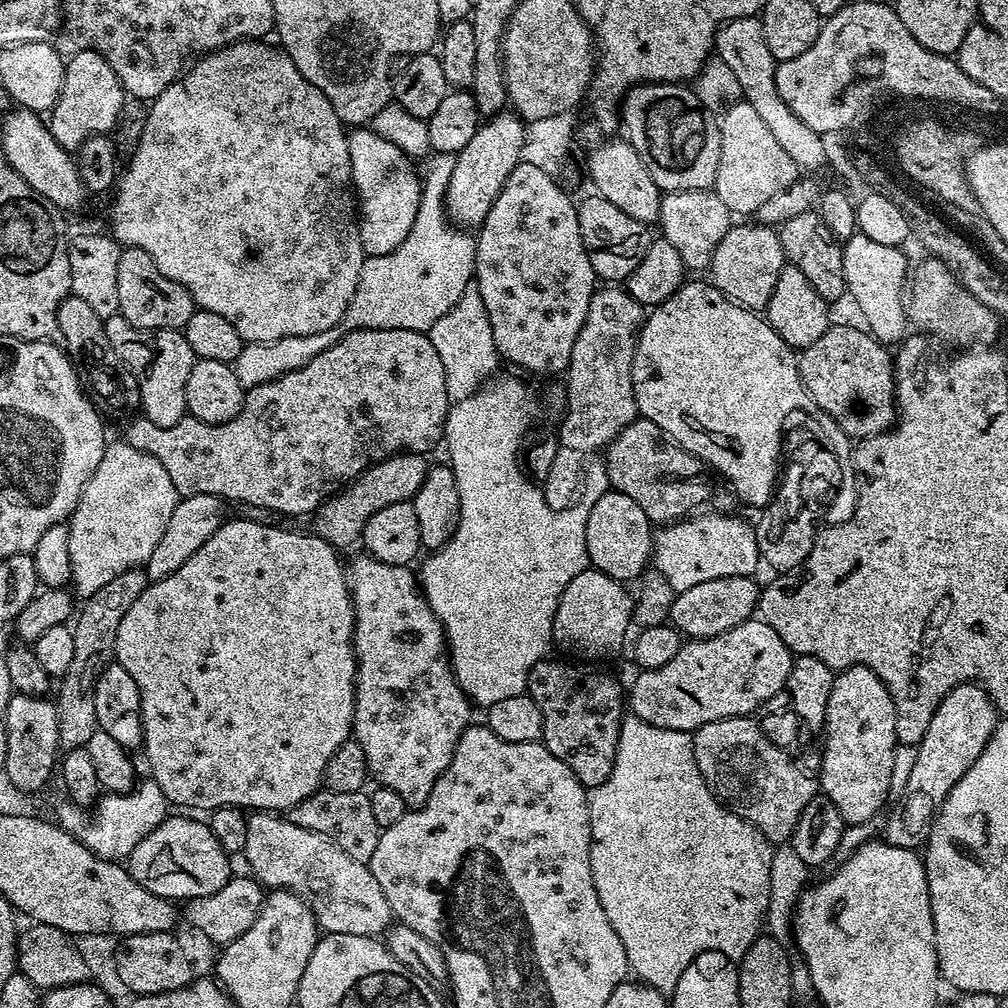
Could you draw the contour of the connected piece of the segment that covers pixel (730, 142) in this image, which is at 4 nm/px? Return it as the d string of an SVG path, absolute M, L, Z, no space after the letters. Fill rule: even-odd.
M741 102L724 109L720 124L720 165L714 191L726 202L729 213L755 213L766 198L789 188L796 179L797 165L784 153L782 146L778 146L774 134L770 134L766 122L762 122L752 104Z

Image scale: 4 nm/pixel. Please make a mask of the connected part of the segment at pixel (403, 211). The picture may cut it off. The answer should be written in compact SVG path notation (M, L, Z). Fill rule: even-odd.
M360 126L348 132L348 149L352 163L352 183L358 201L358 219L360 222L360 241L365 257L381 256L395 252L396 247L410 234L416 221L420 205L421 177L412 169L413 161L405 152L398 150L394 142L382 138L371 127Z

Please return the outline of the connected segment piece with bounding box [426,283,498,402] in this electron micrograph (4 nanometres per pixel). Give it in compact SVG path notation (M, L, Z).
M475 283L468 284L458 302L438 322L429 328L427 334L431 345L438 352L446 378L447 396L452 402L466 402L475 395L482 382L498 365L498 353L494 346L493 328L490 326L486 306Z

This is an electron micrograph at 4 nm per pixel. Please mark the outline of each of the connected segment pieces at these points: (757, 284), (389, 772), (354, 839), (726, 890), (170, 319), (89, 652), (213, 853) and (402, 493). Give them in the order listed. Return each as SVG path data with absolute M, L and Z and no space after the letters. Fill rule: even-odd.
M763 222L755 223L733 223L729 227L728 233L722 238L722 242L718 242L712 255L710 280L736 304L752 312L760 312L767 309L786 261L779 231Z
M364 558L364 561L360 564L360 573L357 574L356 580L354 576L350 587L356 610L354 647L358 661L356 670L356 709L352 719L352 736L362 746L362 754L366 754L366 762L368 763L371 779L373 781L376 780L375 783L379 787L389 788L398 794L402 794L402 798L409 806L419 806L426 802L430 790L434 790L434 782L438 782L438 778L450 766L450 758L454 758L454 750L458 746L458 738L462 738L464 731L469 728L470 721L473 719L471 716L474 708L466 693L458 686L456 675L452 673L444 628L441 626L439 618L432 612L432 607L424 599L424 593L411 567L402 564L383 564L371 558Z
M327 790L315 792L310 798L298 802L291 808L290 819L292 823L302 826L306 830L314 830L318 834L330 838L339 848L346 850L346 854L350 854L350 858L363 864L367 864L369 858L374 854L382 831L374 818L370 806L370 795L367 791L351 792L350 794Z
M631 714L625 715L620 722L618 750L614 758L614 770L606 782L588 793L588 809L590 810L590 830L592 845L590 846L590 870L594 878L594 890L598 890L598 902L602 902L602 910L606 910L606 918L610 926L614 926L614 934L622 938L622 946L626 946L628 967L636 972L643 983L654 990L670 994L678 986L678 978L682 978L682 970L694 962L698 954L706 950L718 950L730 959L739 962L750 950L756 937L761 935L765 927L767 904L770 902L770 866L774 851L764 835L748 820L743 820L737 812L720 803L698 770L698 762L694 758L692 737L679 727L666 730L659 723L647 724Z
M125 247L120 253L120 261L117 268L117 286L118 286L118 306L119 315L126 318L126 322L130 322L130 326L135 328L175 328L182 330L186 326L186 322L190 322L193 312L197 311L195 300L181 284L174 282L170 278L166 278L166 274L162 274L158 270L158 266L150 258L150 254L146 254L146 250Z
M143 567L131 568L126 570L126 574L118 574L118 578L106 582L106 586L102 586L102 590L98 590L93 596L87 597L81 608L79 605L76 624L71 625L74 634L74 659L70 662L70 670L66 670L66 674L59 677L60 693L54 696L61 749L85 747L97 732L98 714L94 706L96 679L113 663L118 626L122 618L126 618L126 610L134 606L138 594L148 589L149 583L148 573Z
M169 815L126 857L126 867L134 882L146 886L150 894L158 894L173 902L187 902L214 894L226 886L234 872L228 865L229 853L222 850L207 823L203 819L191 820L188 816L191 815Z
M397 453L377 464L366 468L363 475L352 481L347 488L328 497L313 513L313 533L321 537L327 544L337 550L359 541L366 522L382 510L383 507L393 505L394 502L408 500L415 496L425 480L428 462L419 453Z

